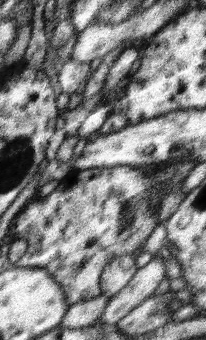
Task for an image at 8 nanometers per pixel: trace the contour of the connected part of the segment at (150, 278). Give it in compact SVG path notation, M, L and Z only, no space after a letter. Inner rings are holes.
M154 258L128 281L124 289L117 292L106 305L103 313L95 321L98 324L117 323L123 319L134 307L151 296L153 291L166 279L165 261Z

